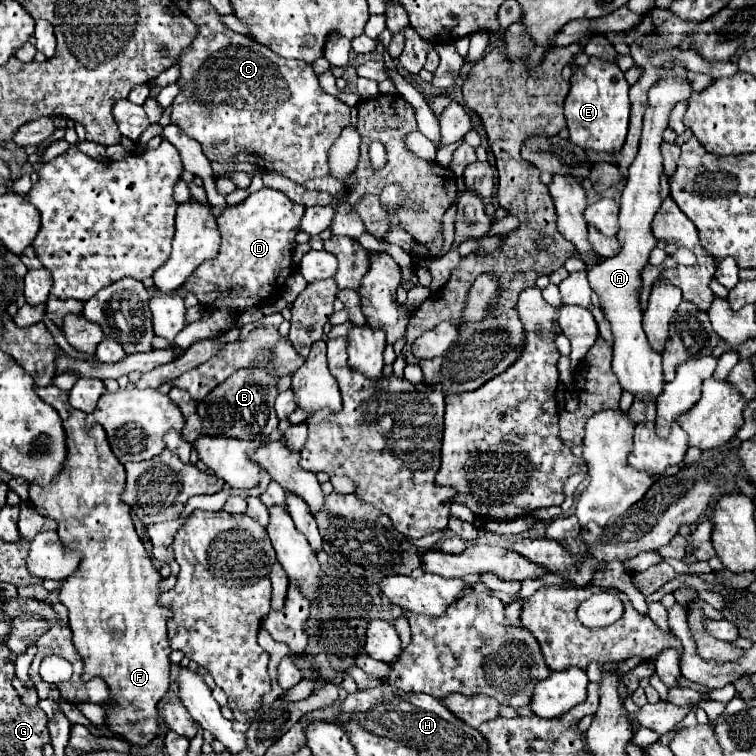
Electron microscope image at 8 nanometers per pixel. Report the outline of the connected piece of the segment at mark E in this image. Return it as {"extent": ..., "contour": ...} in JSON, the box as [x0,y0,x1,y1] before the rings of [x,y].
{"extent":[564,56,630,154],"contour":[[[592,56],[586,66],[574,70],[570,86],[572,88],[564,102],[564,116],[568,122],[570,140],[586,150],[612,152],[612,154],[620,152],[628,132],[630,100],[628,100],[628,82],[618,64]]]}

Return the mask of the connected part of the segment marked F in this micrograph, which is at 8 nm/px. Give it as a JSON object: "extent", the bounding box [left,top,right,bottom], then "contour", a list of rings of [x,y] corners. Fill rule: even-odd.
{"extent":[30,384,172,746],"contour":[[[54,384],[46,386],[46,390],[36,388],[36,394],[58,410],[68,436],[68,460],[64,464],[64,470],[48,488],[32,484],[30,502],[34,504],[40,516],[48,516],[58,522],[60,542],[66,548],[82,554],[76,572],[60,584],[60,602],[68,608],[68,626],[74,634],[72,642],[84,660],[82,678],[90,680],[94,676],[100,676],[108,684],[112,692],[112,704],[106,710],[108,728],[114,734],[124,736],[134,746],[148,744],[158,734],[156,704],[164,698],[170,686],[172,648],[166,636],[166,620],[170,616],[170,610],[158,604],[158,582],[162,578],[152,566],[148,552],[134,530],[128,504],[120,500],[126,482],[126,472],[124,466],[112,454],[104,428],[100,425],[86,428],[86,414],[74,410],[68,404],[68,394],[58,390]]]}

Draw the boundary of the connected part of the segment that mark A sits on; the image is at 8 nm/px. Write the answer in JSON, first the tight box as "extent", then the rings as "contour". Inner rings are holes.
{"extent":[588,76,692,400],"contour":[[[662,76],[658,84],[654,84],[648,92],[648,110],[644,114],[644,130],[640,140],[640,150],[634,162],[628,168],[626,186],[620,196],[620,230],[618,238],[622,242],[622,250],[606,258],[602,264],[588,266],[588,280],[592,290],[602,300],[602,310],[606,318],[612,324],[614,332],[614,360],[612,360],[612,372],[616,374],[620,386],[630,392],[636,398],[652,398],[656,400],[664,388],[664,376],[662,376],[662,356],[652,352],[646,334],[642,330],[642,310],[638,302],[638,290],[640,290],[640,272],[644,264],[648,262],[650,250],[656,246],[656,238],[652,236],[652,218],[658,212],[662,200],[660,200],[660,174],[662,174],[662,156],[660,156],[660,142],[662,132],[668,126],[670,110],[676,102],[690,98],[692,88],[682,78],[676,76]]]}

